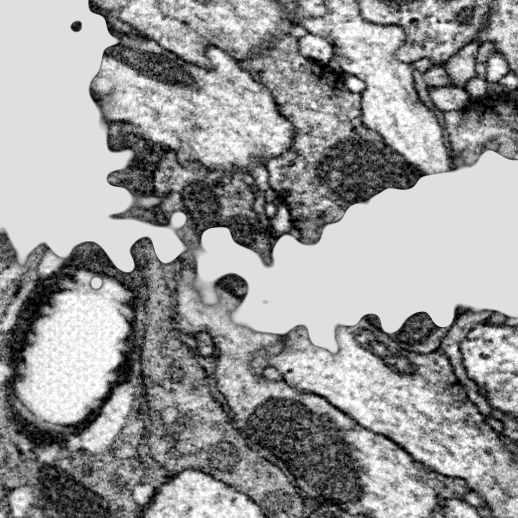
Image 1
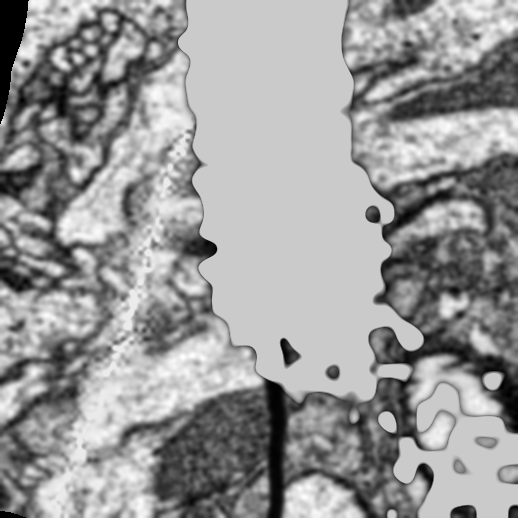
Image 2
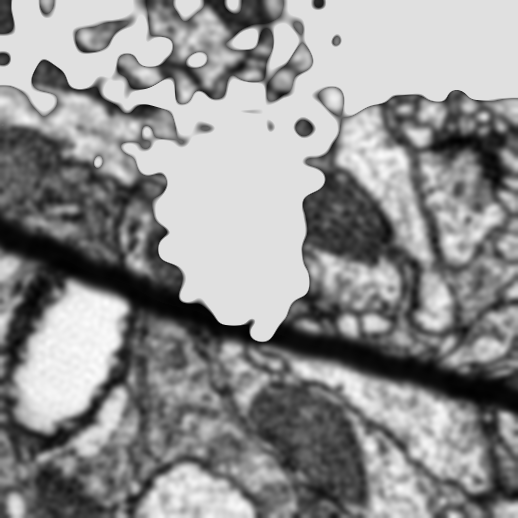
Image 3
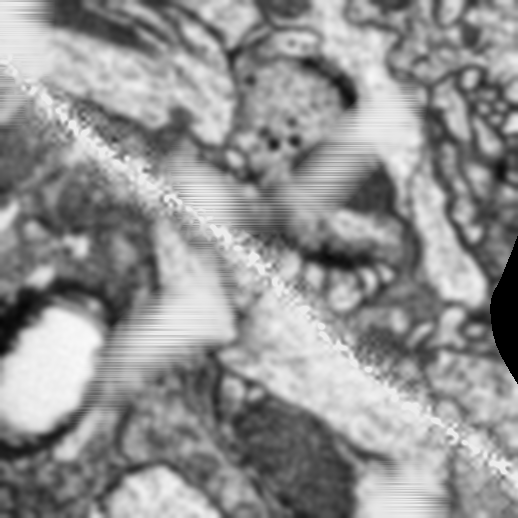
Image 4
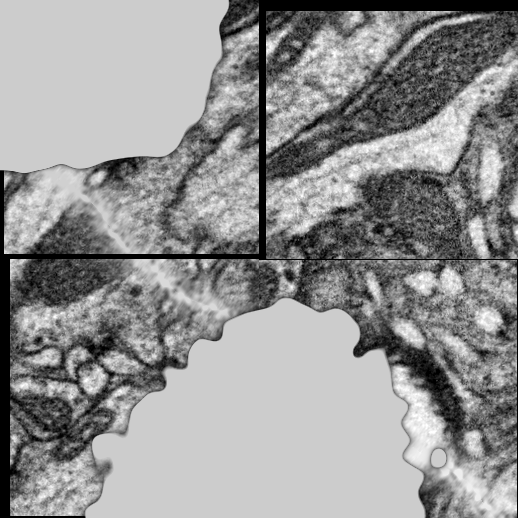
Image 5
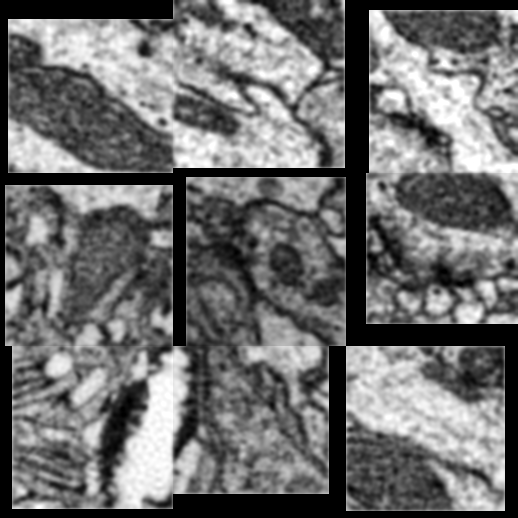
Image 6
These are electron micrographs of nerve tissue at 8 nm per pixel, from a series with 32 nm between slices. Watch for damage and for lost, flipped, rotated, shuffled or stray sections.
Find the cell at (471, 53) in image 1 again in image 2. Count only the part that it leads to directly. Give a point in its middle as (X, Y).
(129, 46)

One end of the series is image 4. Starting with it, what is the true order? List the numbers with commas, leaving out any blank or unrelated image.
4, 2, 6, 3, 5, 1

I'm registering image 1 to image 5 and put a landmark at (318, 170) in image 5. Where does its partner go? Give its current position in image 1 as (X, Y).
(138, 80)

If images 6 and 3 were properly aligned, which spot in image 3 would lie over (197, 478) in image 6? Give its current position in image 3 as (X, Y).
(118, 433)

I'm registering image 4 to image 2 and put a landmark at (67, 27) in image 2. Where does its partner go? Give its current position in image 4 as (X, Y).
(512, 90)

